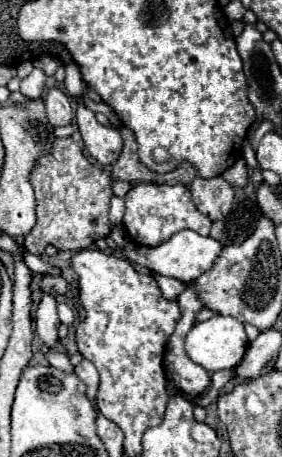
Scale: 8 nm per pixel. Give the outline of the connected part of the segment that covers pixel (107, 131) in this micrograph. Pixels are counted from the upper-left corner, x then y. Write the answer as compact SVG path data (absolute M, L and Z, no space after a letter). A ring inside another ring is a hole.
M78 104L76 120L78 120L84 146L90 152L90 156L96 158L102 166L114 164L122 150L120 132L116 128L106 128L98 124L94 118L94 112L88 110L84 104Z

